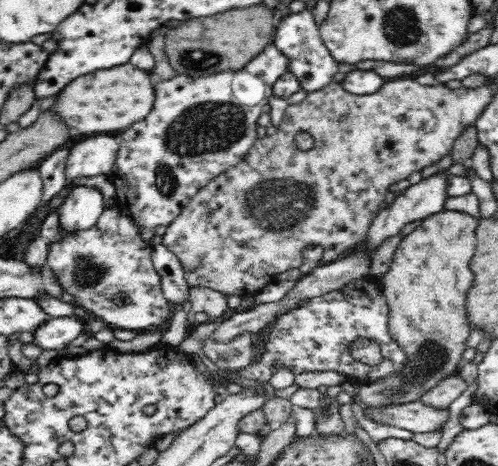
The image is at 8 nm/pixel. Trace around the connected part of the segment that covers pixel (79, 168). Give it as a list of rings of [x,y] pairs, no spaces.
[[[100,133],[85,136],[71,147],[66,165],[66,182],[72,178],[92,178],[106,175],[119,154],[119,139],[114,134]]]

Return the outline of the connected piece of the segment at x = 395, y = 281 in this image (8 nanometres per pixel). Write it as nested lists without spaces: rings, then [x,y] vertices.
[[[444,209],[422,219],[412,232],[402,236],[387,272],[381,276],[379,287],[382,288],[382,293],[386,296],[386,302],[390,307],[388,330],[394,340],[398,341],[400,347],[408,353],[408,367],[398,372],[396,376],[361,385],[357,392],[361,404],[373,407],[385,404],[414,403],[419,400],[421,394],[434,388],[460,366],[465,341],[470,334],[470,328],[466,324],[464,300],[466,300],[466,292],[472,280],[472,272],[468,270],[468,264],[476,251],[478,224],[480,220],[474,218],[474,215]]]

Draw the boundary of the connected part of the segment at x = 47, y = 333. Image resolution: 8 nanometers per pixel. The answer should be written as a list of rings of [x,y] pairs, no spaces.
[[[78,317],[47,319],[32,332],[32,344],[41,350],[56,350],[67,347],[81,332],[88,330],[87,324]]]

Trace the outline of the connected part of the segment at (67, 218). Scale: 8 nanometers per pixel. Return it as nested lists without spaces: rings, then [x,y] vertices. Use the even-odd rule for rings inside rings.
[[[73,186],[59,207],[60,221],[66,232],[86,231],[97,224],[104,212],[104,194],[96,186]]]

